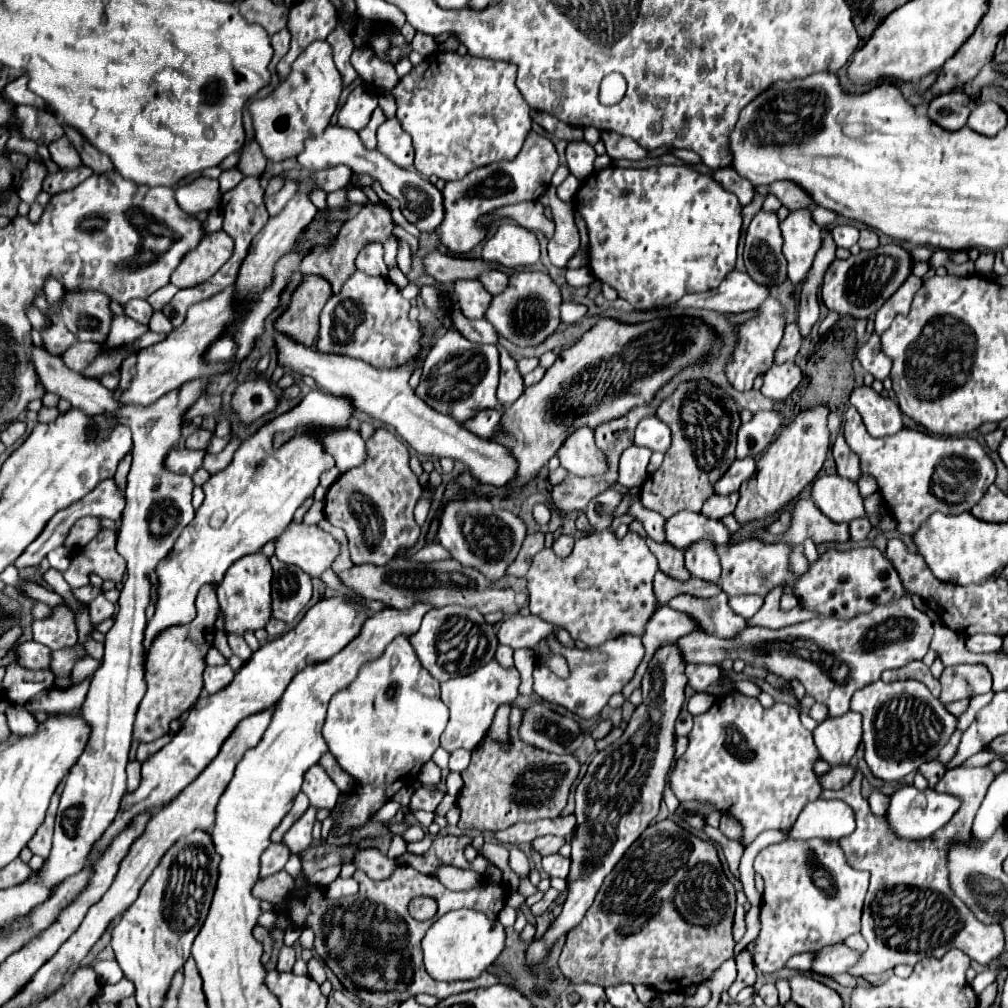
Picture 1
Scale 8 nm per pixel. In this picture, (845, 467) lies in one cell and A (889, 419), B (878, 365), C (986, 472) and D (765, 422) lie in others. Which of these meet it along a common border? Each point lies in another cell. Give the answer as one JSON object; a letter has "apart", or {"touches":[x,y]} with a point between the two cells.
{"A":"apart","B":"apart","C":{"touches":[853,451]},"D":"apart"}

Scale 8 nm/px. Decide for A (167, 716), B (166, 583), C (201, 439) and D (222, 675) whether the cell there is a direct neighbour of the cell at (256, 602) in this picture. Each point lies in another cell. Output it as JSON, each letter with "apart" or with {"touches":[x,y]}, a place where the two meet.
{"A":{"touches":[217,598]},"B":{"touches":[234,562]},"C":"apart","D":"apart"}

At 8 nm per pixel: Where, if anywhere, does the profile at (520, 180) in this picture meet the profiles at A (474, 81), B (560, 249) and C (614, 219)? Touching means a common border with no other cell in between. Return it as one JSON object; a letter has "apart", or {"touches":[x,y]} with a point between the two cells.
{"A":{"touches":[494,162]},"B":{"touches":[543,192]},"C":"apart"}

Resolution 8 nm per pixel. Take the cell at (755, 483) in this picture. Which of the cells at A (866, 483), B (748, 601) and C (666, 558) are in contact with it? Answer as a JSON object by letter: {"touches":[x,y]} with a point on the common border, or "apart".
{"A":"apart","B":"apart","C":"apart"}

